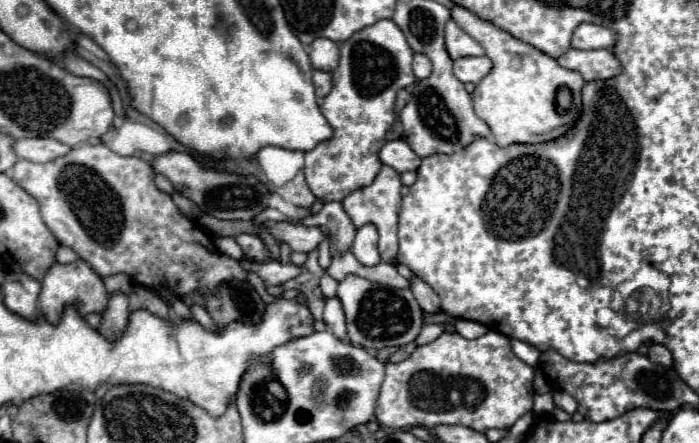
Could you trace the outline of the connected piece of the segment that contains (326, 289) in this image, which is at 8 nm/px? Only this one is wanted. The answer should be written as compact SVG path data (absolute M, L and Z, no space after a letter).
M325 274L325 276L321 278L319 288L321 288L323 298L333 298L333 296L335 296L335 292L337 292L337 280L333 280L329 274Z

